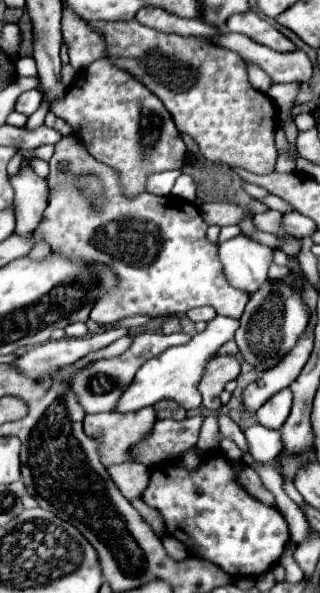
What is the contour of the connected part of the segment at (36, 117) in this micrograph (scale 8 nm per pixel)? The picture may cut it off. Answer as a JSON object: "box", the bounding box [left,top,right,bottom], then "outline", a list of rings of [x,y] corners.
{"box":[27,101,49,127],"outline":[[[43,101],[41,103],[41,107],[29,117],[29,121],[27,121],[27,127],[39,127],[41,123],[43,123],[43,119],[45,119],[45,115],[49,113],[49,105]]]}

